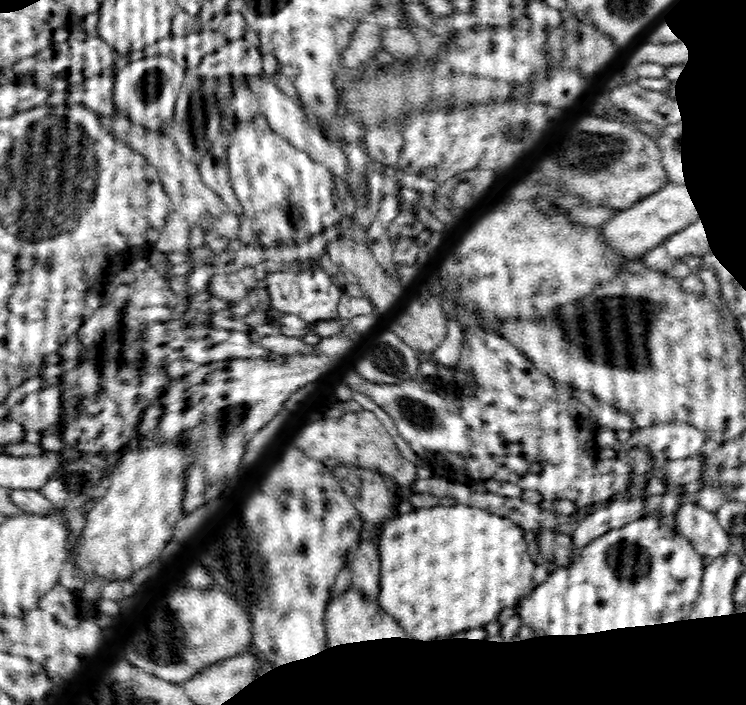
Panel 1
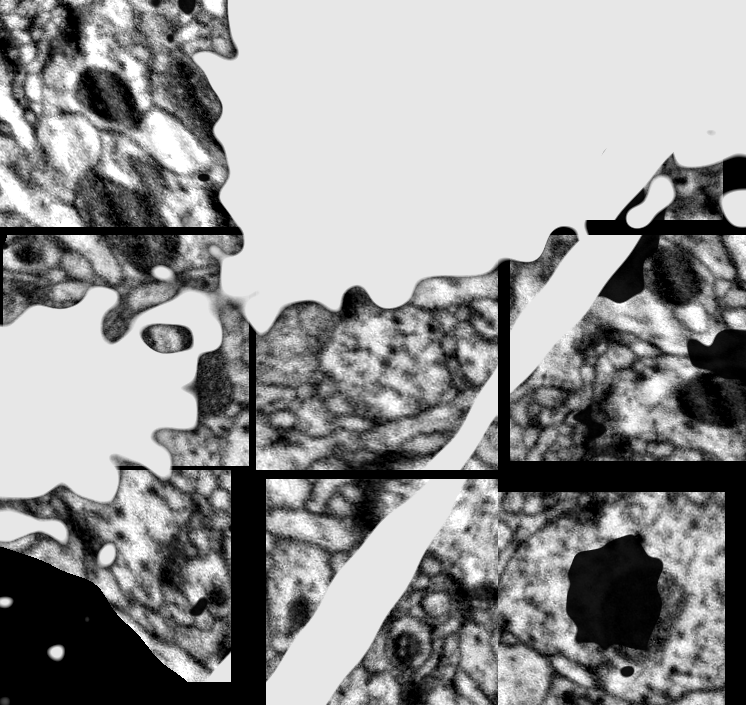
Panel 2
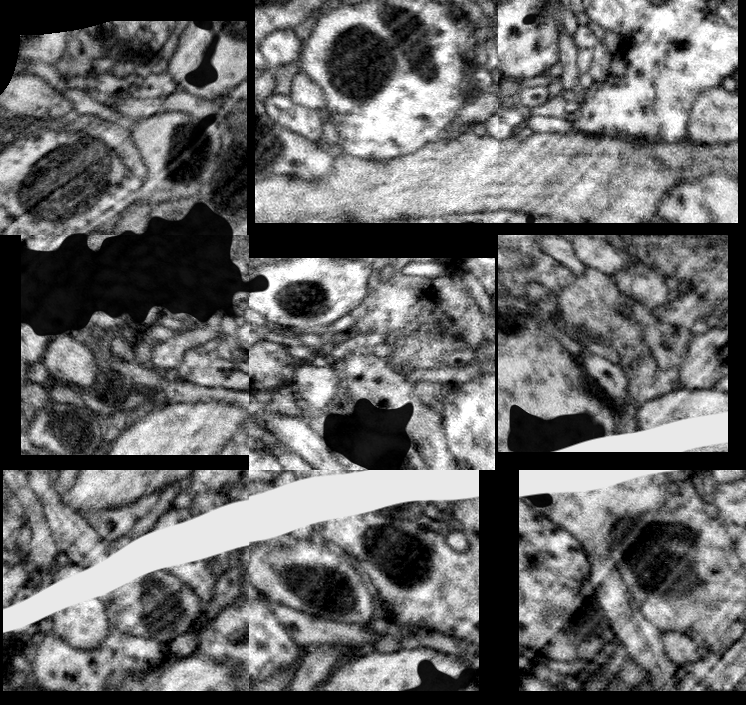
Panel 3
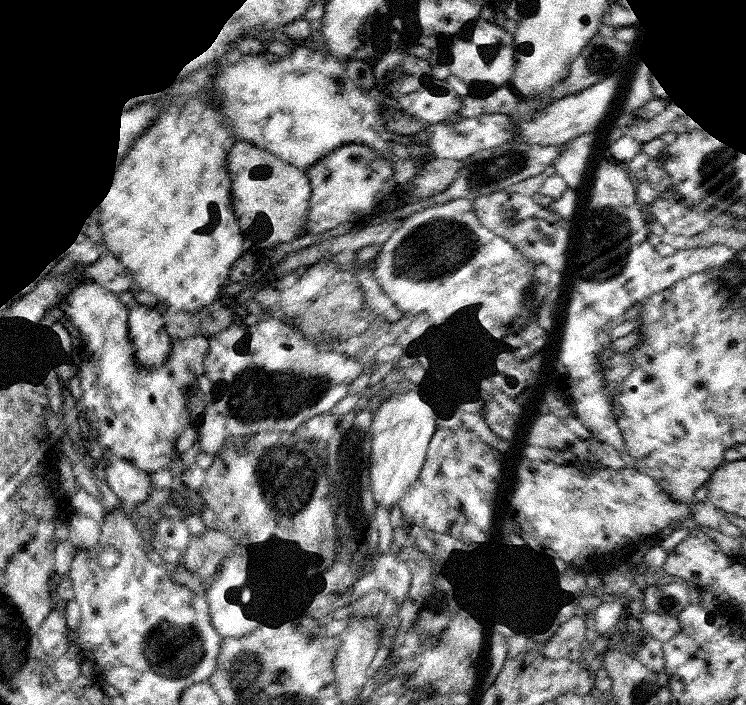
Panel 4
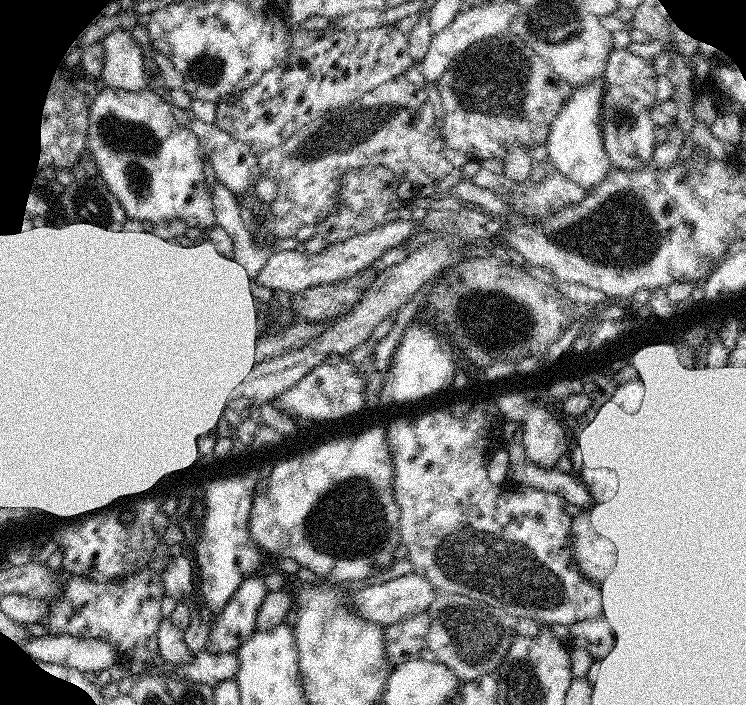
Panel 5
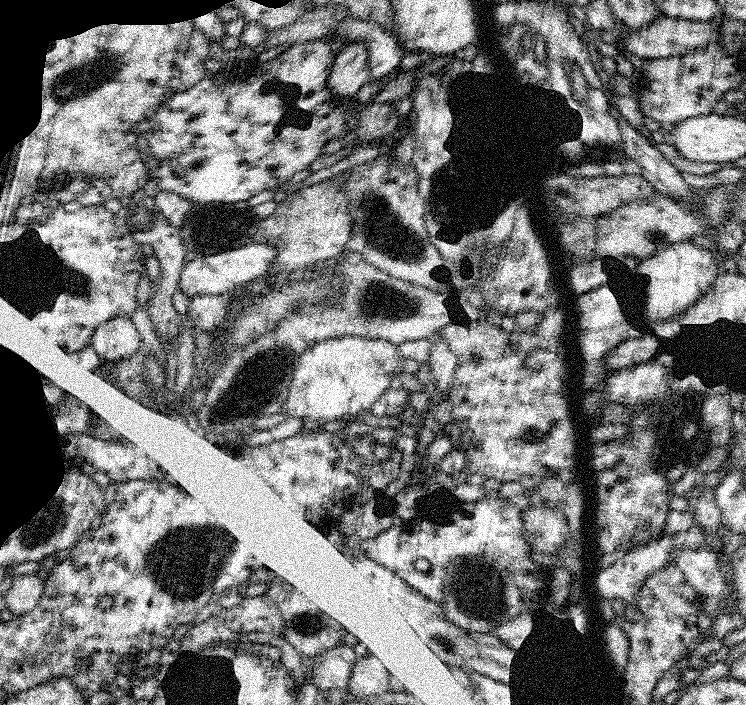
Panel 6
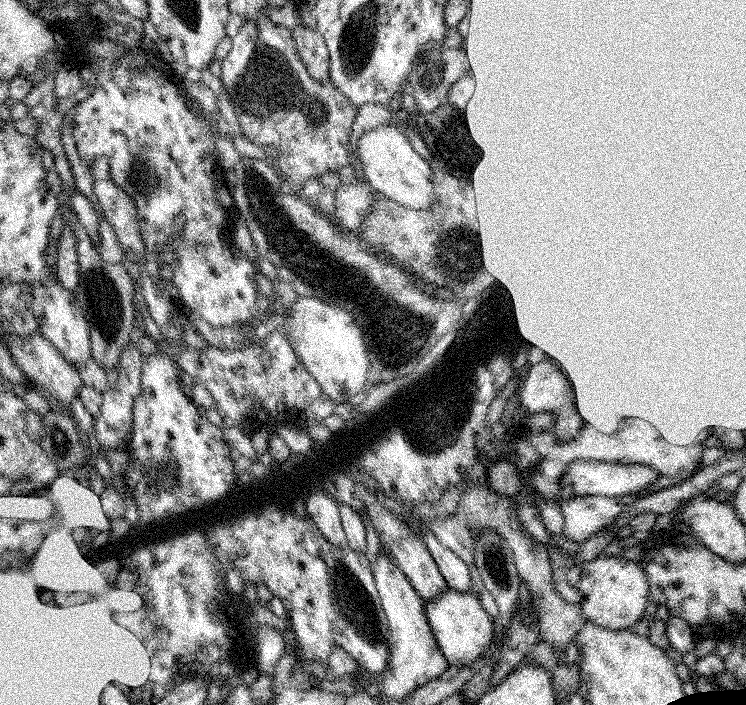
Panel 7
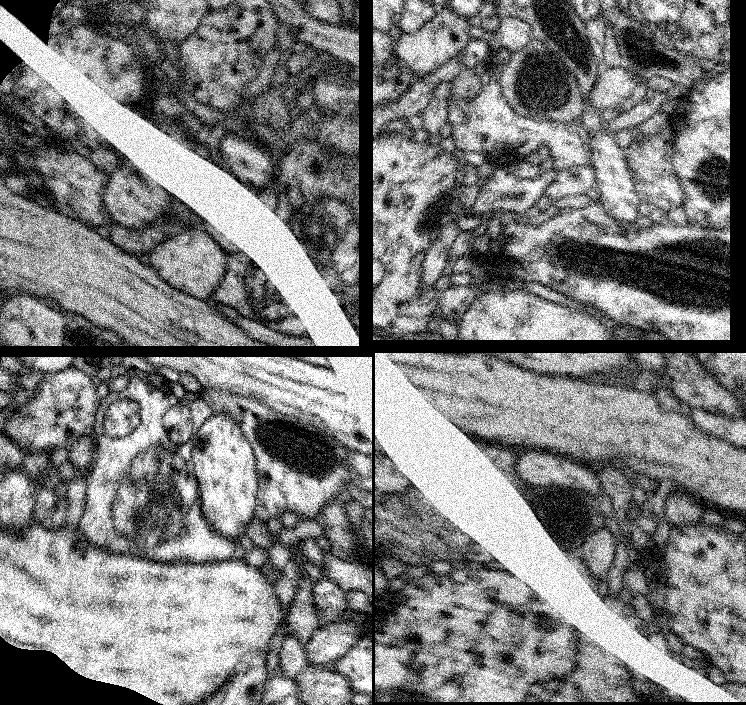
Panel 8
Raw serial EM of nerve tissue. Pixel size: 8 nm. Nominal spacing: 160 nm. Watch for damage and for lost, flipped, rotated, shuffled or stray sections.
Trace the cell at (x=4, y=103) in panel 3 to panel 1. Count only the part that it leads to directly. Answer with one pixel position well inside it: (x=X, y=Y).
(x=0, y=100)

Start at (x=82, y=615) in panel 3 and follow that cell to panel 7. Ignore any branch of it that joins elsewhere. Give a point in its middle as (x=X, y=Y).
(x=612, y=590)

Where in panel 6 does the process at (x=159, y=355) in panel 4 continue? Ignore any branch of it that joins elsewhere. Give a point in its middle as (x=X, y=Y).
(x=348, y=71)

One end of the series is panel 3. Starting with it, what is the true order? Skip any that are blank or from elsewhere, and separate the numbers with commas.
3, 1, 5, 2, 4, 7, 6, 8

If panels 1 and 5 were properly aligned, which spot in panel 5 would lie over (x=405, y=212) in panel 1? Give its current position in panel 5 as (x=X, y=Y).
(x=351, y=244)

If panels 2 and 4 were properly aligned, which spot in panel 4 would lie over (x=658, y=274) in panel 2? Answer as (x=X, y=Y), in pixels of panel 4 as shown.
(x=499, y=225)

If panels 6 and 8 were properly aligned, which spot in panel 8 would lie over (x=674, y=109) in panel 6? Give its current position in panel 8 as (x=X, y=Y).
(x=63, y=393)

